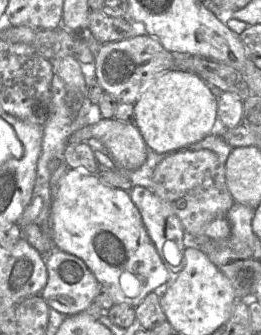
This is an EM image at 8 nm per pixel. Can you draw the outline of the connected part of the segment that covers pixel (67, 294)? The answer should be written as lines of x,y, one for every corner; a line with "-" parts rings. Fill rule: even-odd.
57,248
44,257
48,281
40,294
42,298
50,308
66,316
84,312
93,303
102,287
95,275
81,258

